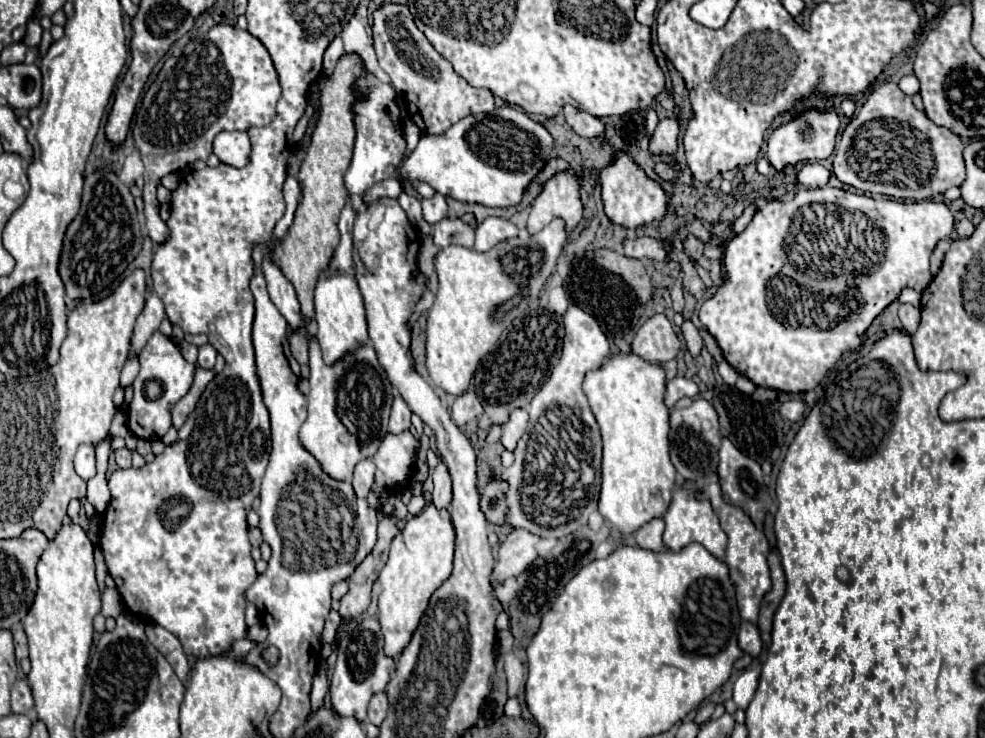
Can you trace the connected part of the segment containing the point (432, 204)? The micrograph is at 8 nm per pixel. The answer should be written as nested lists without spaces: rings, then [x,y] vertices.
[[[435,194],[433,198],[423,198],[423,216],[429,224],[439,222],[447,216],[447,200],[441,194]]]

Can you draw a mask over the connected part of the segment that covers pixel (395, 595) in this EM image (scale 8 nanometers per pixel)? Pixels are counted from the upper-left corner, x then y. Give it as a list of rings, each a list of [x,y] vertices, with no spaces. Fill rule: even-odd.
[[[425,496],[427,506],[421,514],[409,518],[403,530],[393,538],[389,560],[379,574],[381,594],[379,594],[379,622],[385,636],[385,654],[399,656],[409,644],[413,630],[417,628],[431,594],[449,578],[453,548],[455,548],[455,528],[449,510],[439,510],[431,496]]]

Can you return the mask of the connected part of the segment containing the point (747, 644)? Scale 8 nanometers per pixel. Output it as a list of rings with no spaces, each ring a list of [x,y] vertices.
[[[753,622],[741,624],[741,628],[739,628],[739,648],[753,658],[761,652],[761,636],[759,636],[757,624],[753,624]]]

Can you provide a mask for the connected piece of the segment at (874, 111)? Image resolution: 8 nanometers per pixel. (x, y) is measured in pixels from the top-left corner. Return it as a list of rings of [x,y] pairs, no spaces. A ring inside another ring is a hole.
[[[885,82],[867,96],[859,114],[843,130],[833,158],[833,174],[843,184],[867,194],[885,194],[895,200],[929,200],[941,196],[949,186],[961,186],[965,180],[961,152],[963,140],[957,134],[933,124],[895,82]],[[873,124],[883,124],[883,130],[871,128]]]

